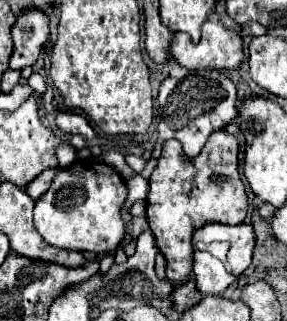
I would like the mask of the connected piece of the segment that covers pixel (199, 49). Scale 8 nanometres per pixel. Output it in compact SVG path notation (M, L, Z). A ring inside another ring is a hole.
M207 20L197 44L189 38L189 34L177 32L173 36L171 56L189 70L233 70L245 60L243 38L235 30L227 30L223 24Z

